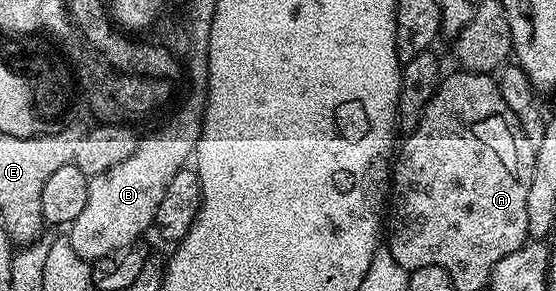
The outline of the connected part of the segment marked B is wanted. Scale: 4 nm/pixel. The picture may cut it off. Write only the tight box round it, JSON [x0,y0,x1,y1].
[68,90,205,262]

